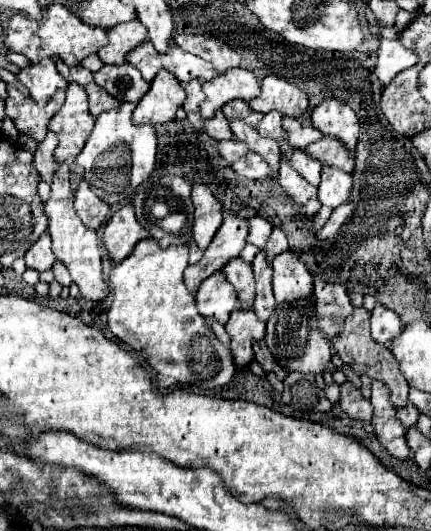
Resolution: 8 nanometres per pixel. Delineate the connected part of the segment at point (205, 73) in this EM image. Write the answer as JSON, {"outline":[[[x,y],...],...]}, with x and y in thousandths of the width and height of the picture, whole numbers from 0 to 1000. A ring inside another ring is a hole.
{"outline":[[[401,85],[392,92],[392,100],[383,104],[362,104],[374,119],[383,122],[387,134],[406,137],[415,153],[443,153],[443,149],[494,149],[499,145],[499,130],[490,119],[462,111],[457,104],[443,104],[434,96],[425,96],[420,89]]]}

